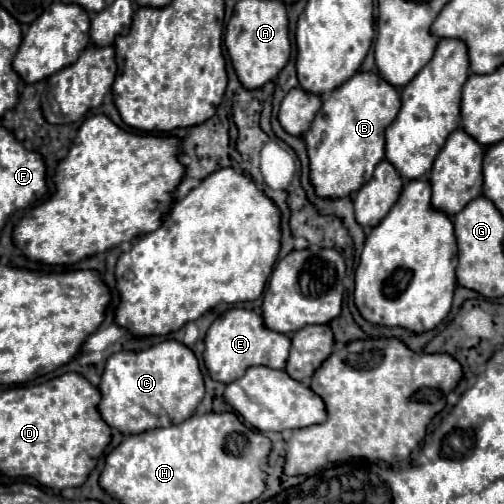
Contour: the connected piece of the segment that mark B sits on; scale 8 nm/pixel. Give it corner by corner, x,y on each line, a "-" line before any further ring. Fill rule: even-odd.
355,73
325,97
311,129
303,135
309,155
309,181
319,197
351,197
369,181
373,167
385,157
385,129
401,107
397,93
377,73

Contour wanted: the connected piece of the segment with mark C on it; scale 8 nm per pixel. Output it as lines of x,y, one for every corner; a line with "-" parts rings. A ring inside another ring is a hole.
169,339
139,353
121,351
111,355
101,375
99,391
101,403
97,411
103,421
123,435
135,435
189,419
203,399
205,385
193,351

